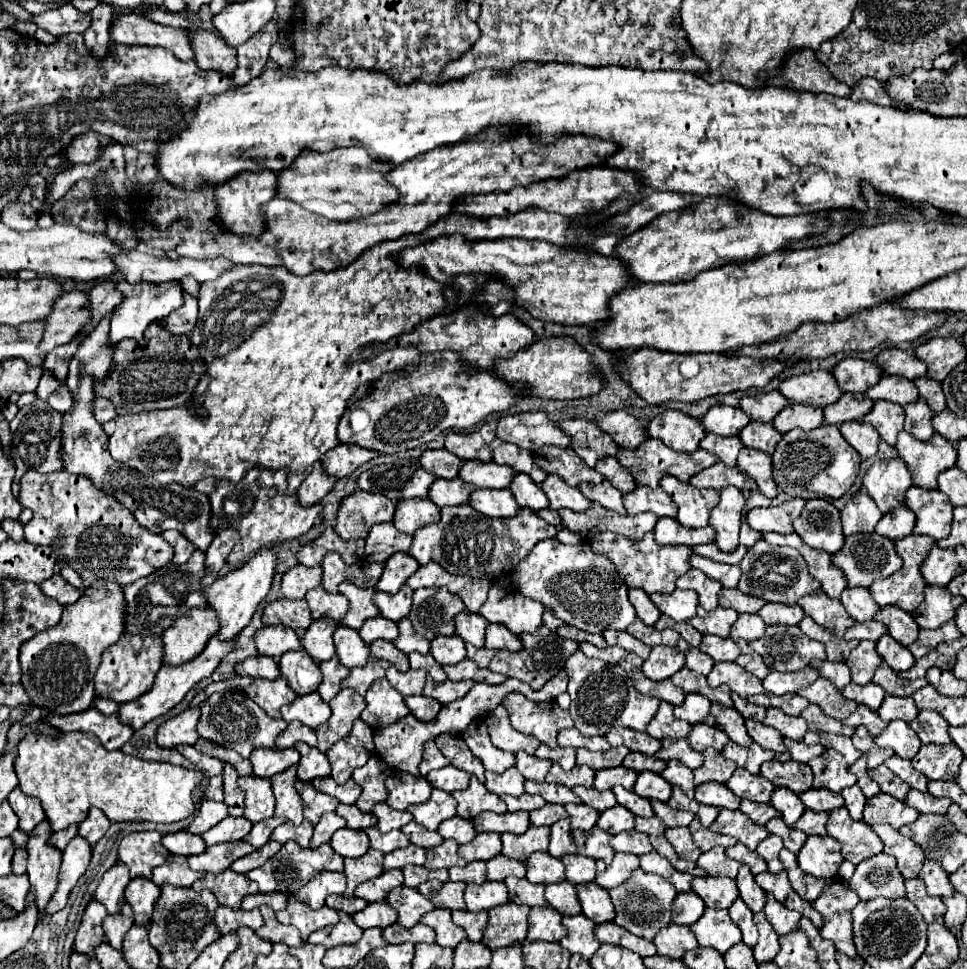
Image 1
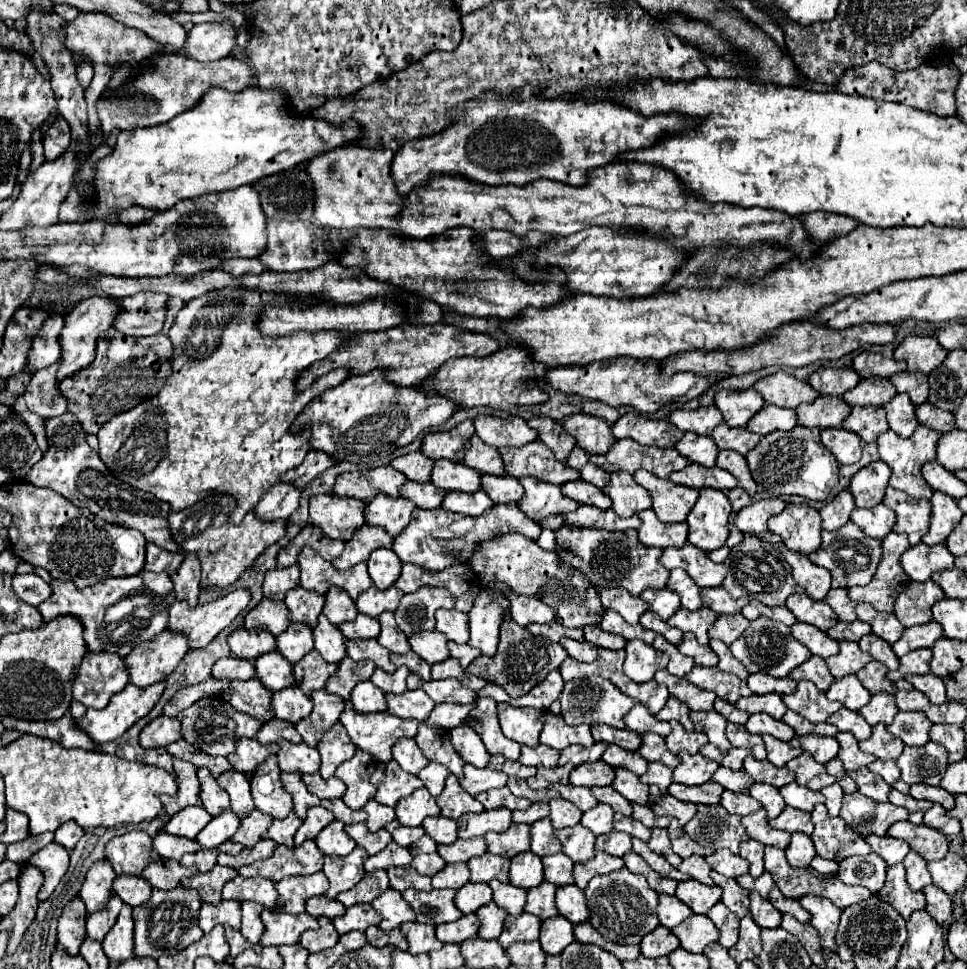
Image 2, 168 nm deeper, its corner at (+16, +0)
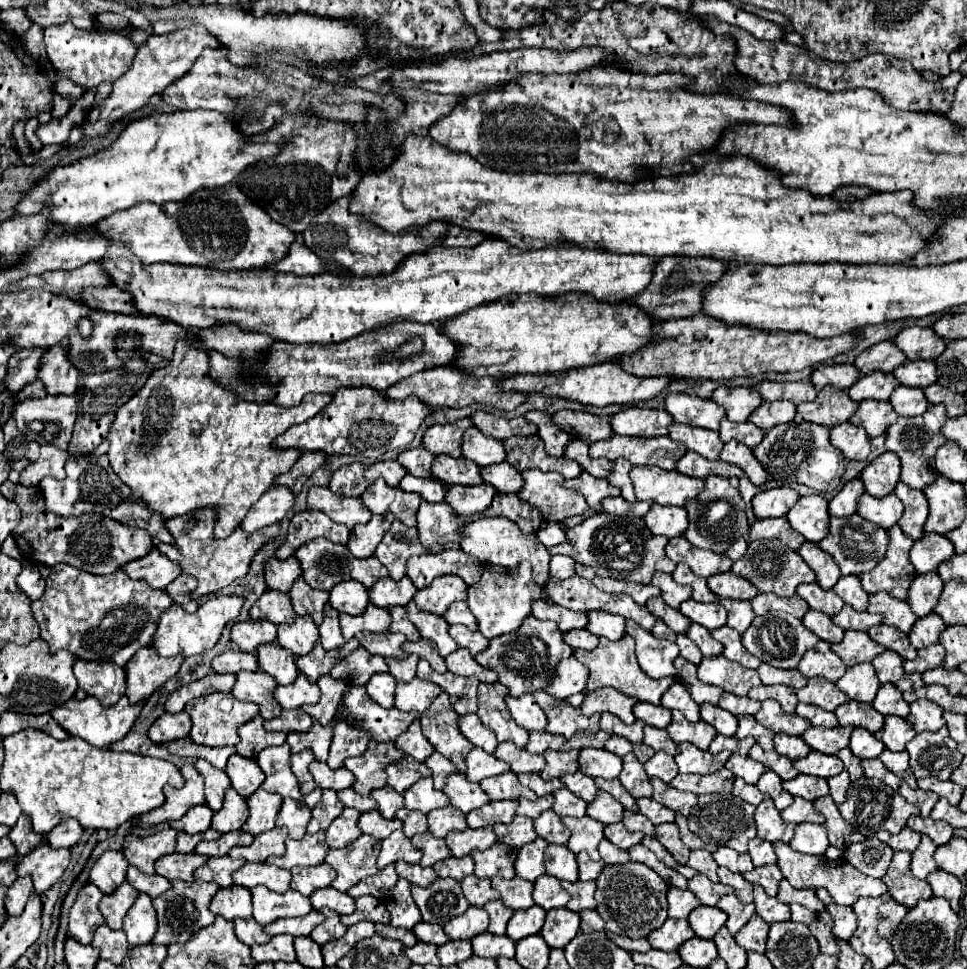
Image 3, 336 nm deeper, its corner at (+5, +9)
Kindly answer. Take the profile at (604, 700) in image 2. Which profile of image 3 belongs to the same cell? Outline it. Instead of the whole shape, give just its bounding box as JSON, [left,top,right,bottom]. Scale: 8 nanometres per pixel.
[581,687,637,725]

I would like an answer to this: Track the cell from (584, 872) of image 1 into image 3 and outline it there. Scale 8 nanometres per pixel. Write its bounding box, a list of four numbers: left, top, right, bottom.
[545,845,579,881]

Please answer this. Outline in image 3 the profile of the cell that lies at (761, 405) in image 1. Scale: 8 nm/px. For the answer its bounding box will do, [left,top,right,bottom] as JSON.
[713,385,763,421]

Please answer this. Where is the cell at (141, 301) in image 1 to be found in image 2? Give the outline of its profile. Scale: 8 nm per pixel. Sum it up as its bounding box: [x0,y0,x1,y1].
[56,296,120,384]

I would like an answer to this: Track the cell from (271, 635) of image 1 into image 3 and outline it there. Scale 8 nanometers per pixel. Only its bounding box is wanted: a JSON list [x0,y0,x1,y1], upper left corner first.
[231,621,277,651]

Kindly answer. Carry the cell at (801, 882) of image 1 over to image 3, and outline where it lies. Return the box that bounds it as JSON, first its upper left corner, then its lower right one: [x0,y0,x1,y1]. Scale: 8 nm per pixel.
[773,841,887,905]

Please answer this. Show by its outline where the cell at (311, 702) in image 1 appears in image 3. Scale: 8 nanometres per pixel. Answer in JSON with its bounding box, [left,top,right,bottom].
[275,675,319,709]

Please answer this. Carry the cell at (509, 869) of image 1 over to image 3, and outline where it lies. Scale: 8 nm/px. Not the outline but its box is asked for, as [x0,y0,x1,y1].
[471,843,517,879]

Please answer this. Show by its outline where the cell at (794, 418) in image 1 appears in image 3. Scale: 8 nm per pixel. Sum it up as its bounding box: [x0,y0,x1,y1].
[749,399,797,431]

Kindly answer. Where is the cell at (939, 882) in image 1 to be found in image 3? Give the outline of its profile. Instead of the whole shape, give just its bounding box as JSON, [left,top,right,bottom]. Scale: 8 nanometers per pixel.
[911,835,937,879]

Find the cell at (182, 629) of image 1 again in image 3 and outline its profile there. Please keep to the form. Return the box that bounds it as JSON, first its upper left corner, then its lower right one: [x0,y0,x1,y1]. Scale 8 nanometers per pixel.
[127,645,183,703]

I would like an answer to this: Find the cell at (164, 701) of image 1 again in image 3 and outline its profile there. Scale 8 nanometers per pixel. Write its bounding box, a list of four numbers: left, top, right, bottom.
[51,695,145,747]

